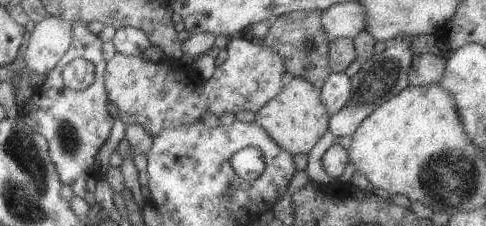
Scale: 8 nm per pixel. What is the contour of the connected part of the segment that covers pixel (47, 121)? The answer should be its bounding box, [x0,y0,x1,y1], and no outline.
[18,22,114,206]

